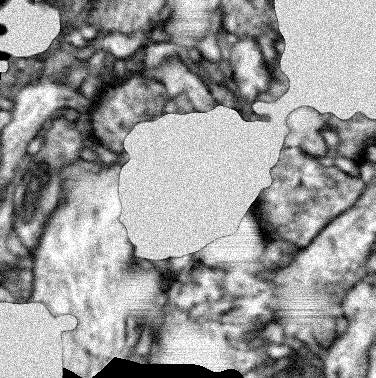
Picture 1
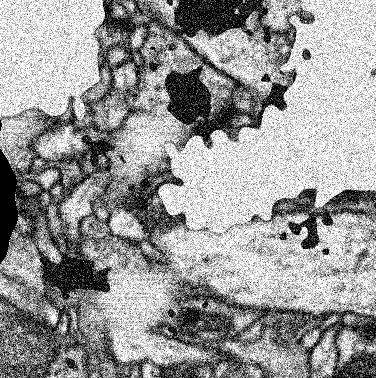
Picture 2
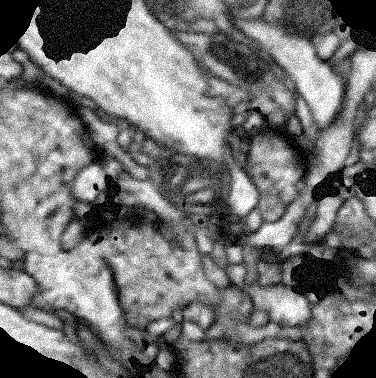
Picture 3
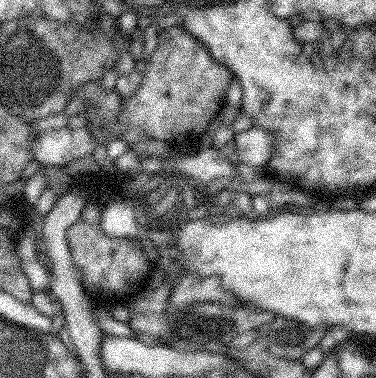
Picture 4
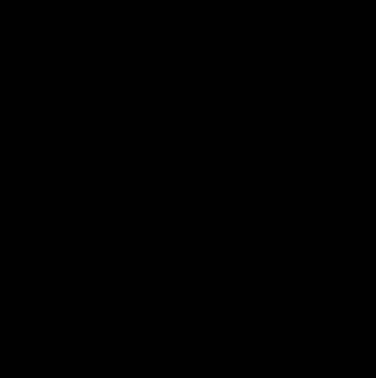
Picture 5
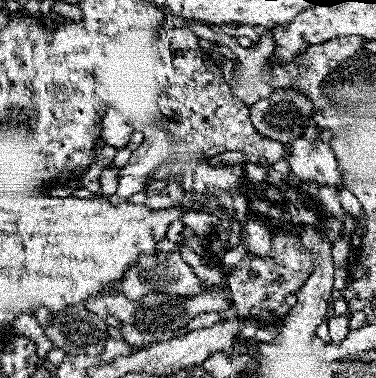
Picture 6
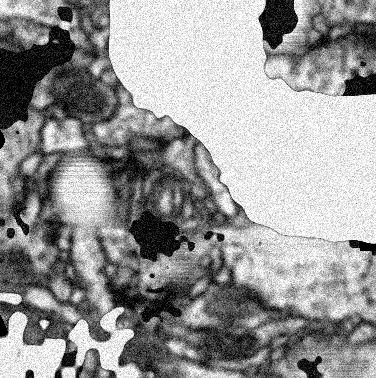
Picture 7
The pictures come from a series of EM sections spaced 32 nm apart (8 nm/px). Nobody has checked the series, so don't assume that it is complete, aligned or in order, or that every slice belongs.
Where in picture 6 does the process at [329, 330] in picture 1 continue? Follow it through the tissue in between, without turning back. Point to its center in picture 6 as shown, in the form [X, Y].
[70, 12]

